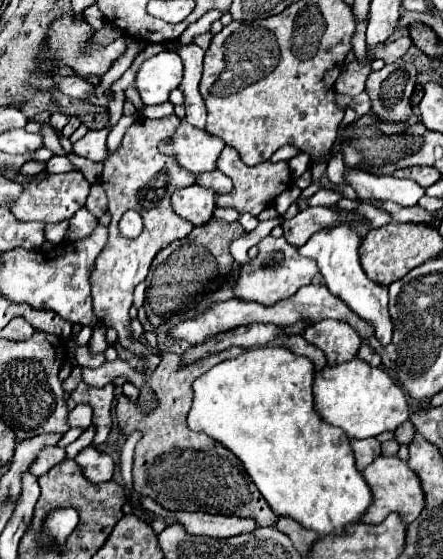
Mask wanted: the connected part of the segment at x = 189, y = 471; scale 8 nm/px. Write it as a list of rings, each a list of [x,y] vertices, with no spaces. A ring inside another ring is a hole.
[[[231,347],[227,351],[207,355],[187,367],[179,363],[181,355],[167,353],[163,355],[159,367],[153,373],[141,373],[129,367],[127,361],[115,359],[105,361],[99,369],[83,369],[83,381],[93,387],[103,387],[111,383],[115,377],[125,377],[137,389],[149,387],[155,395],[157,407],[143,413],[137,401],[131,401],[127,395],[117,399],[117,421],[125,435],[133,429],[143,433],[141,441],[135,447],[135,461],[133,461],[133,483],[139,495],[151,497],[153,501],[161,503],[165,509],[171,511],[205,511],[213,515],[241,515],[243,519],[255,519],[257,527],[275,527],[275,519],[279,519],[251,477],[247,475],[241,461],[219,441],[211,439],[207,433],[197,433],[187,427],[187,415],[191,409],[193,389],[191,383],[203,375],[207,369],[215,367],[221,361],[235,359],[243,355],[245,349]]]

